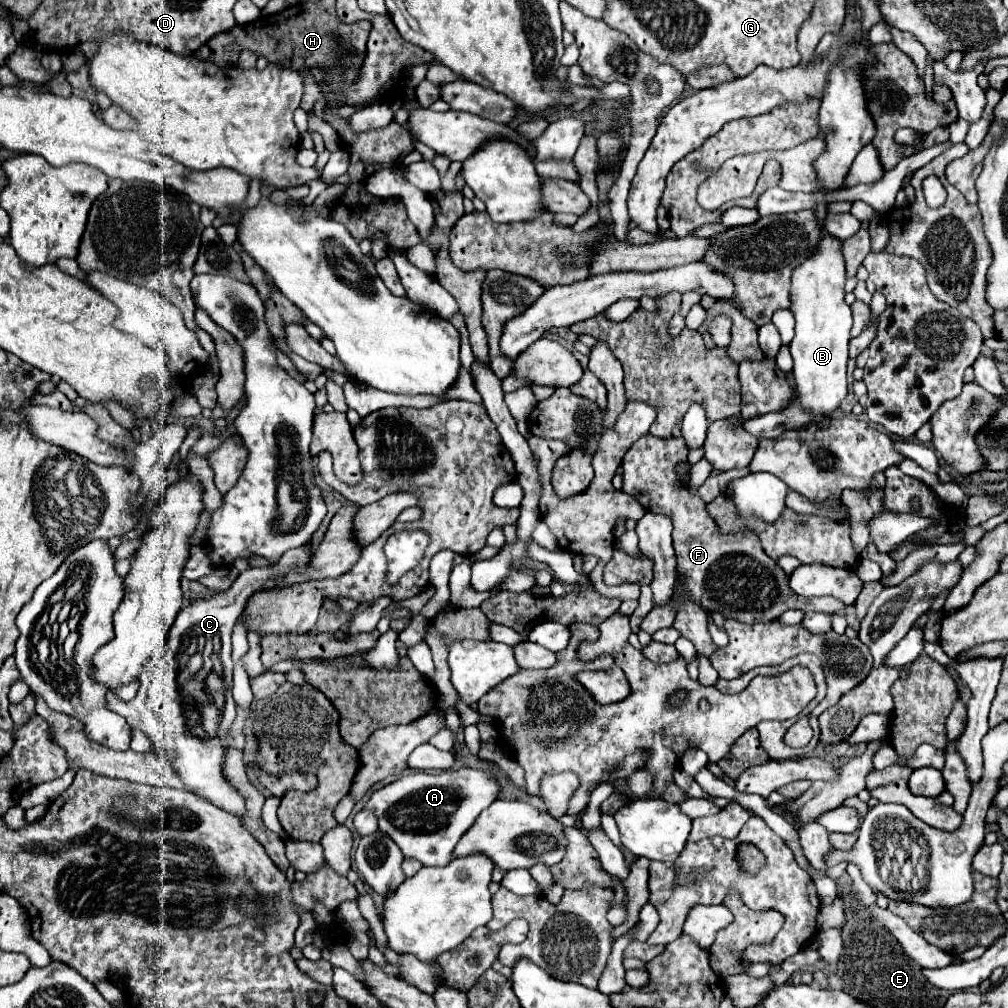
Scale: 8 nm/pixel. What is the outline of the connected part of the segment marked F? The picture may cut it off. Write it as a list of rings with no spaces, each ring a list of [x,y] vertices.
[[[651,434],[641,436],[631,448],[629,452],[623,456],[623,492],[635,496],[643,506],[647,502],[649,510],[653,512],[661,512],[661,514],[669,514],[673,518],[673,548],[675,548],[675,556],[677,556],[677,572],[679,572],[679,586],[675,588],[675,594],[669,598],[667,604],[655,604],[653,610],[645,616],[645,620],[641,622],[641,630],[655,634],[661,628],[671,628],[675,622],[675,612],[679,608],[679,602],[683,598],[691,598],[695,604],[699,604],[701,608],[705,608],[709,614],[723,614],[725,618],[733,618],[739,620],[743,624],[759,624],[759,622],[771,622],[775,618],[779,618],[783,612],[787,610],[803,610],[803,612],[831,612],[835,614],[837,610],[845,608],[845,604],[841,604],[839,600],[831,598],[831,596],[819,596],[819,598],[803,598],[795,592],[791,592],[789,586],[789,576],[785,574],[785,570],[771,560],[761,544],[759,538],[753,532],[733,532],[733,534],[725,534],[721,536],[717,532],[717,526],[713,522],[713,518],[705,512],[705,504],[699,496],[691,496],[687,492],[687,488],[681,488],[677,476],[675,476],[675,464],[687,460],[687,448],[683,444],[683,438],[657,438]]]

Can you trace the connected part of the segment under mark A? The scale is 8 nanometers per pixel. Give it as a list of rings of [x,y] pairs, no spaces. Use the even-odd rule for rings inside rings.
[[[459,768],[441,774],[409,772],[399,780],[375,790],[365,808],[375,812],[379,832],[395,840],[401,852],[417,858],[423,866],[445,866],[451,862],[451,852],[465,830],[475,822],[499,792],[495,776],[485,770]]]

